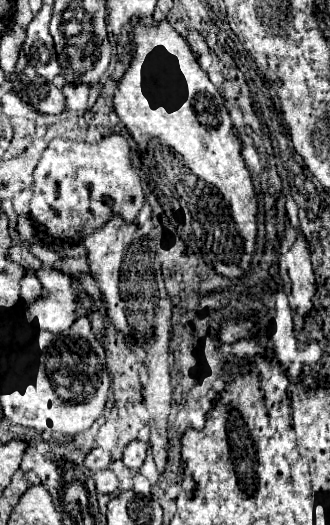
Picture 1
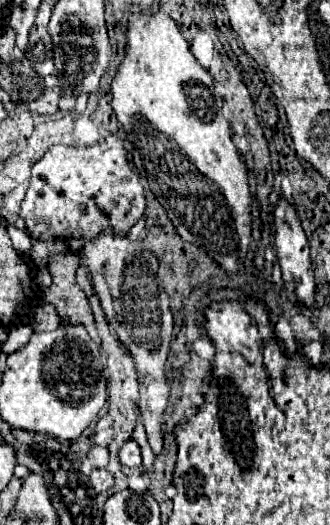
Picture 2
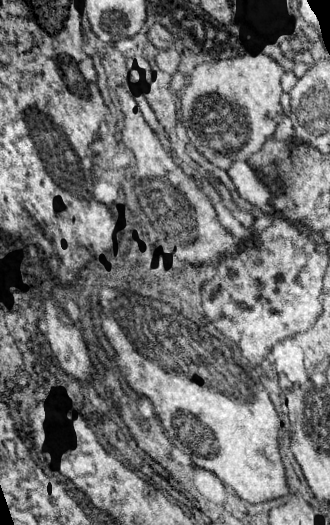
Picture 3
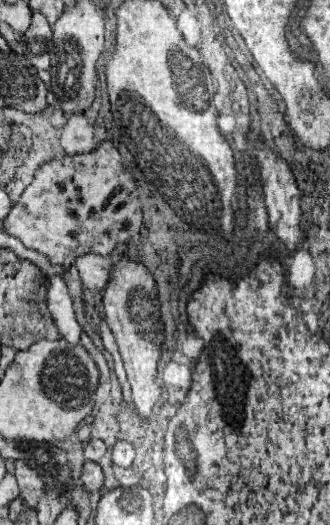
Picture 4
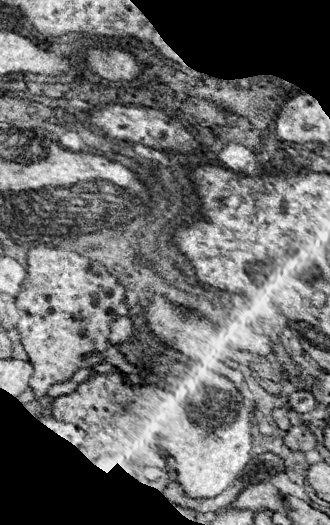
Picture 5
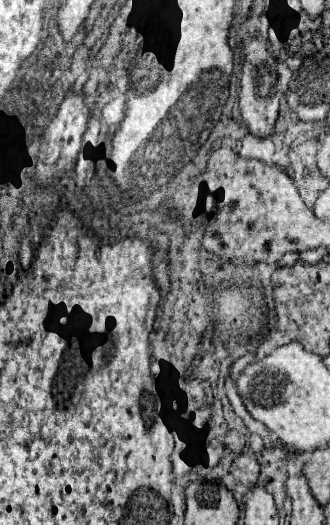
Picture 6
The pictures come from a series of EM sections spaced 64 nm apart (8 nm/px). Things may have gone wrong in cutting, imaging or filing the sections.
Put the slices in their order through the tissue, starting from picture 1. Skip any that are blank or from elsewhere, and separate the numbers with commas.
1, 2, 3, 4, 5, 6

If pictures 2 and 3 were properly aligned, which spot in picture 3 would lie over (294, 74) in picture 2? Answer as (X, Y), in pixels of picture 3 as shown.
(105, 483)

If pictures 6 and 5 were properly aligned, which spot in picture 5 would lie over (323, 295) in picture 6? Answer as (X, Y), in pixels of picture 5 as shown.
(96, 419)

